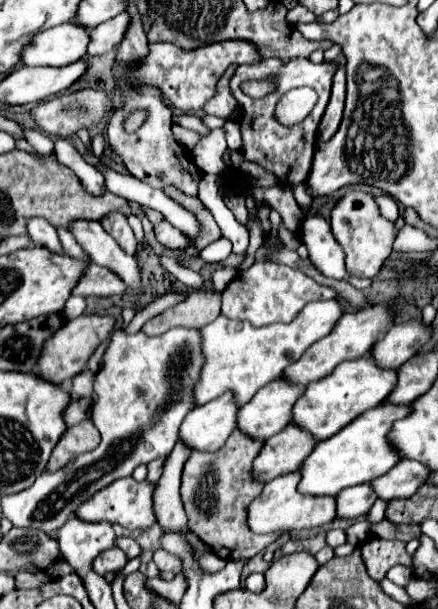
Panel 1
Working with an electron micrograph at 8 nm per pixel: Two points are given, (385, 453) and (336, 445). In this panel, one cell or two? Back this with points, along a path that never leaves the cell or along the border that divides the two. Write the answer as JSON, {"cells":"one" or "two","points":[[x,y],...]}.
{"cells":"one","points":[[377,443]]}

